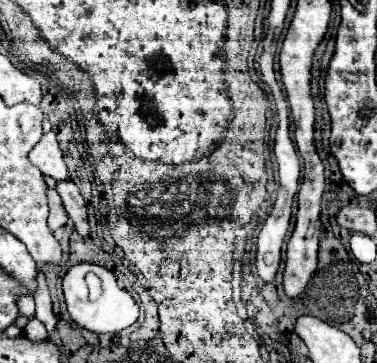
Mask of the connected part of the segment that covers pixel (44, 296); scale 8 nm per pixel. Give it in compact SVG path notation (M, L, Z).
M38 270L37 283L37 292L34 296L36 305L35 317L43 322L48 336L50 336L56 326L56 317L52 310L52 300L44 273L40 270Z

